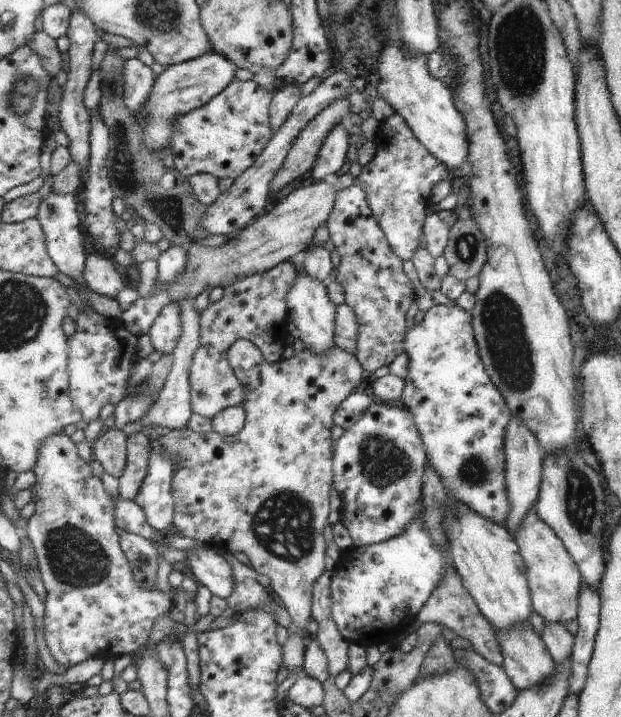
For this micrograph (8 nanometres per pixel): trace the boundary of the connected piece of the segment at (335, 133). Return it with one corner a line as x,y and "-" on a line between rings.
348,123
336,124
330,136
326,138
323,144
318,162
313,168
313,176
316,180
322,182
330,174
340,172
346,162
348,162
348,152
350,152
351,136
348,134
346,127

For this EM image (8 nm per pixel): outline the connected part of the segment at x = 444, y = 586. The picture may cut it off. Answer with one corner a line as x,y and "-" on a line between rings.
456,566
454,570
450,570
444,578
444,582
438,586
438,590
432,594
432,598
428,601
428,604
424,607
424,610
419,612
419,616
416,621
416,625
421,623
426,624
428,622
438,622
456,632
462,638
467,638
472,642
474,649
484,655
492,664
498,666
505,666
504,652
502,652
502,646
498,642
498,636
496,636
496,628
484,616
484,612
480,606
478,606
477,600
472,596
472,593
464,586
464,581
458,573

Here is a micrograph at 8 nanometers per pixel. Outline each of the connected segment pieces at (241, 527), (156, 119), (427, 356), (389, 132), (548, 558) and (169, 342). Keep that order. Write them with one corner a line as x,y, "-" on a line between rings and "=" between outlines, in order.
240,339
231,349
231,363
235,367
235,373
239,375
240,380
248,390
248,401
244,405
247,412
247,422
244,430
240,434
234,436
224,436
212,430
206,433
195,432
190,428
182,430
168,430
165,436
161,437
162,444
176,456
182,458
180,466
175,474
175,499
176,499
176,516
175,531
183,534
184,537
202,540
210,546
216,546
221,549
227,549
234,552
244,552
249,557
251,564
256,572
269,576
271,579
270,588
279,597
282,603
290,611
293,619
292,629
289,632
289,639
286,641
284,648
284,664
288,666
291,674
301,675
304,671
305,656
309,639
306,637
306,630
313,620
314,612
314,590
313,587
319,578
327,572
326,560
328,560
329,546
325,535
328,525
330,525
330,516
332,512
332,486
335,485
335,440
332,438
332,427
335,426
336,411
340,410
340,405
344,404
353,392
356,392
362,382
364,382
364,370
362,363
356,355
344,350
342,347
336,346
334,350
330,350
326,356
318,356
316,350
312,352
310,348
304,349
291,359
286,359
278,364
272,364
266,360
264,353
255,342
246,339
=
206,54
198,60
191,60
179,65
165,68
164,72
157,76
150,102
146,106
148,122
140,124
144,130
144,140
148,148
155,150
172,146
172,139
176,136
176,122
186,114
192,114
194,110
200,110
210,104
223,90
226,90
238,76
239,66
232,62
231,58
218,54
=
434,305
423,322
407,330
405,352
410,358
406,376
404,406
415,414
416,424
423,434
424,444
431,458
429,462
440,472
448,492
454,492
462,502
476,512
500,525
507,525
511,517
511,491
508,490
507,434
512,422
512,409
506,396
488,374
475,330
471,312
460,305
=
395,113
381,121
377,153
371,163
363,167
355,183
367,190
372,210
390,239
392,248
405,261
414,260
422,244
424,226
432,207
432,188
442,180
450,179
450,168
416,136
407,118
=
536,512
528,514
515,537
528,563
536,614
540,614
545,622
562,625
574,622
579,616
579,594
584,584
583,574
563,540
=
172,302
164,308
149,336
155,350
165,355
173,355
184,336
184,314
179,303

